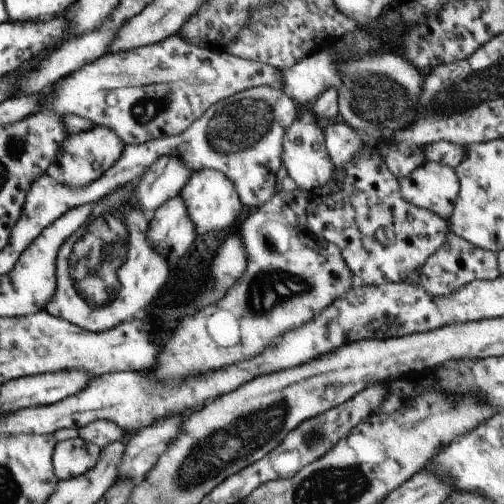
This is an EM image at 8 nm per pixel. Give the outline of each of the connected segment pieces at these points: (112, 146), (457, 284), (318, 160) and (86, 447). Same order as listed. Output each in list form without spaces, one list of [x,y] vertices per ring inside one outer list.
[[[100,124],[92,126],[92,130],[86,132],[70,133],[62,140],[54,162],[45,173],[61,185],[72,188],[88,186],[100,178],[122,156],[125,146],[122,138],[118,138],[118,134],[114,134],[108,126],[100,126]]]
[[[449,232],[445,246],[430,256],[419,270],[419,282],[428,294],[440,297],[448,295],[474,280],[492,281],[498,276],[497,254],[473,246],[461,237]]]
[[[298,109],[298,116],[285,133],[283,139],[282,163],[288,171],[288,175],[296,182],[297,187],[310,191],[311,189],[324,186],[330,181],[334,172],[333,163],[325,148],[324,130],[319,127],[318,119],[313,116],[312,110]]]
[[[80,437],[57,442],[52,454],[56,478],[64,481],[88,472],[98,464],[102,448]]]

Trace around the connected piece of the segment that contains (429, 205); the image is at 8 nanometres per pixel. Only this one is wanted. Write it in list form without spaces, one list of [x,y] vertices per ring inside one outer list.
[[[426,161],[408,177],[399,180],[401,198],[408,204],[432,212],[449,221],[459,199],[459,179],[451,167]]]

